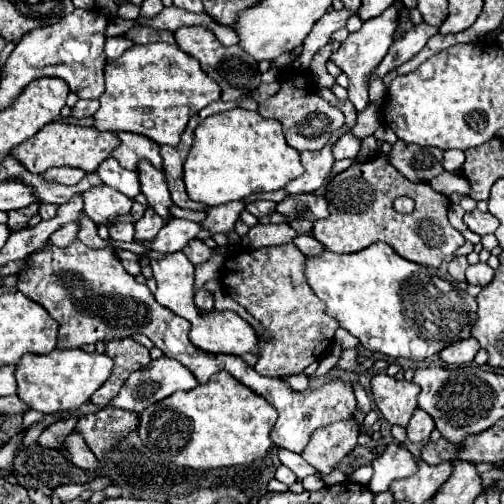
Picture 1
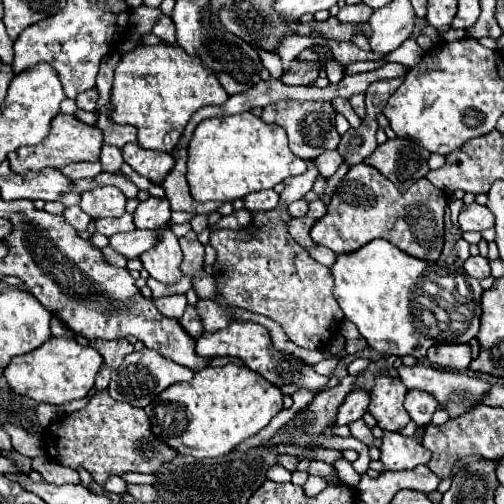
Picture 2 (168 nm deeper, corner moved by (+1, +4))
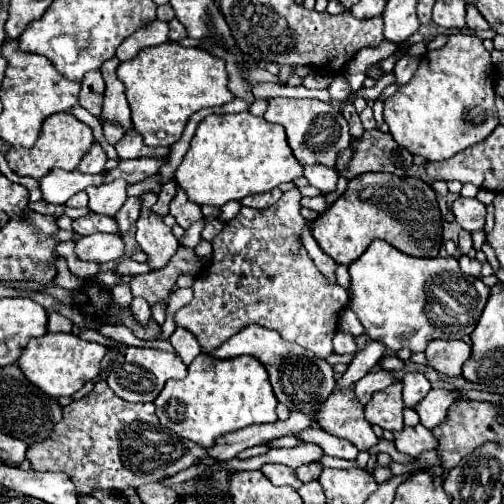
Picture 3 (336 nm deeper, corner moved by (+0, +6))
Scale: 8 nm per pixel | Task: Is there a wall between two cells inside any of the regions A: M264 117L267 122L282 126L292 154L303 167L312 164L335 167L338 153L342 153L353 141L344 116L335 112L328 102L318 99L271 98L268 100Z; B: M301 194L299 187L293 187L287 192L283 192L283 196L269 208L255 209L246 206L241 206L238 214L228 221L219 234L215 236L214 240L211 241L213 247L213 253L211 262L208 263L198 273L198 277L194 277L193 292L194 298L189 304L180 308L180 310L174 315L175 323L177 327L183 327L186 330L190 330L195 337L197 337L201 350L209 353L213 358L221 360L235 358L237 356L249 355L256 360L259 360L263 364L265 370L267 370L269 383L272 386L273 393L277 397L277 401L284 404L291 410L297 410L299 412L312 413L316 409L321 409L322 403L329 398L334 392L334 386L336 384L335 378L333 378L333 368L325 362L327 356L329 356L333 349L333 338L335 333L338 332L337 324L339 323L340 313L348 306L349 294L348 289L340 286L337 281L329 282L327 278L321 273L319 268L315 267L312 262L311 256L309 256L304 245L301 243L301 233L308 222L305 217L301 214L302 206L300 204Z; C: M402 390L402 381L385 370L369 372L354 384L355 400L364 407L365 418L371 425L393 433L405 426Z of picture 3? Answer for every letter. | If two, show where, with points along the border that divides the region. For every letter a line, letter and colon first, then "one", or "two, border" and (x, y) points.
A: one
B: two, border (208, 352), (246, 325), (260, 324), (324, 359)
C: two, border (398, 379), (376, 391), (372, 398), (363, 406)

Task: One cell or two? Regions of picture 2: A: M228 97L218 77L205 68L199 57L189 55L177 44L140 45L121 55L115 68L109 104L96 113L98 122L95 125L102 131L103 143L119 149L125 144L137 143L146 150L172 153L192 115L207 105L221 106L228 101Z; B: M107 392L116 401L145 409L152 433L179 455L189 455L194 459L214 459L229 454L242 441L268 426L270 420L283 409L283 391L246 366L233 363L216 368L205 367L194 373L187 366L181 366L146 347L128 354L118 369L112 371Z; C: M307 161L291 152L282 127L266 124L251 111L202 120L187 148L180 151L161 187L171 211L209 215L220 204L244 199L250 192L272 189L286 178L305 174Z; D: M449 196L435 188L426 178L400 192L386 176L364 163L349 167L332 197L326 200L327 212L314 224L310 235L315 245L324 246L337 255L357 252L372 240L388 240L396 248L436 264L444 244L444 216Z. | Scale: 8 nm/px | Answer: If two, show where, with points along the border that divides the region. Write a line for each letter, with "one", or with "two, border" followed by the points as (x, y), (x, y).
A: two, border (110, 102), (111, 117), (117, 123), (129, 124), (136, 132), (137, 142)
B: two, border (195, 373), (189, 381), (178, 381), (167, 386), (144, 408)
C: two, border (187, 148), (184, 175), (189, 193), (198, 202), (212, 201), (219, 204)
D: one

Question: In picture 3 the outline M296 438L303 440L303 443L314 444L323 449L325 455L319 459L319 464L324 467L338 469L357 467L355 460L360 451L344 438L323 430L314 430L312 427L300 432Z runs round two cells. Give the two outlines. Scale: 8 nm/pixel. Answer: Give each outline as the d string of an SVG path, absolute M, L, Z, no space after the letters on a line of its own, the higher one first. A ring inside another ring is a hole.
M312 427L300 432L296 438L303 440L303 443L320 446L325 455L348 461L355 461L360 452L355 445L344 438L339 438L323 430L314 430Z
M329 455L322 456L322 458L319 459L319 464L322 464L324 467L338 468L338 469L348 469L348 468L357 467L355 461L339 459L339 458L331 457Z

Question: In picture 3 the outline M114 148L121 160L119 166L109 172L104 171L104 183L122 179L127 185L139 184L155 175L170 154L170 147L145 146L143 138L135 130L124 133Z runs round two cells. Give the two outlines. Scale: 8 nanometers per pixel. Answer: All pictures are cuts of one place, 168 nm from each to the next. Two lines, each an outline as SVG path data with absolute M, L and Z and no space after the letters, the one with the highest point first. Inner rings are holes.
M135 130L124 133L114 146L120 159L158 158L166 159L170 154L170 147L148 147L143 143L143 138Z
M121 159L118 162L119 166L109 170L109 172L104 171L104 183L122 179L127 182L127 185L139 184L149 176L155 175L164 162L166 159Z

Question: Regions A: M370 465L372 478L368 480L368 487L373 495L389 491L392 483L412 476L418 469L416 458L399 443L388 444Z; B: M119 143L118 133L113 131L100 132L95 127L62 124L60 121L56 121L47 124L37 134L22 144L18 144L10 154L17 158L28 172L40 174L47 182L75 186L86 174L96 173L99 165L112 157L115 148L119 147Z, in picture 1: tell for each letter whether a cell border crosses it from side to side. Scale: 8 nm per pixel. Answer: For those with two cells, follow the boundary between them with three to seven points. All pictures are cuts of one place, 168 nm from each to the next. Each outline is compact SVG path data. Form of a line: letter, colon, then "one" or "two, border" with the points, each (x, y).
A: one
B: two, border (86, 173), (79, 167), (61, 165), (49, 167), (40, 174)

